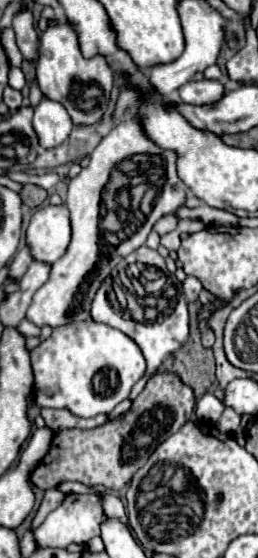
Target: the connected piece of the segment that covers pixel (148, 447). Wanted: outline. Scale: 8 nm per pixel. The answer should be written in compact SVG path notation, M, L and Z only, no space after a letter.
M154 373L124 415L90 431L68 429L56 433L48 455L32 473L32 483L40 489L52 489L64 481L80 481L118 491L130 483L134 473L148 461L162 441L166 441L172 433L178 433L182 425L190 421L194 403L192 387L188 387L178 373Z

